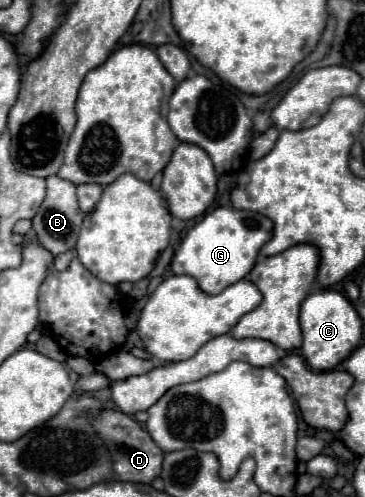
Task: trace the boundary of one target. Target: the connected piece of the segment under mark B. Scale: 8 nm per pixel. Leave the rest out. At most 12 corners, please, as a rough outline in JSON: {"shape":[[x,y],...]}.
{"shape":[[47,177],[33,217],[39,243],[53,255],[75,247],[85,213],[77,185]]}

